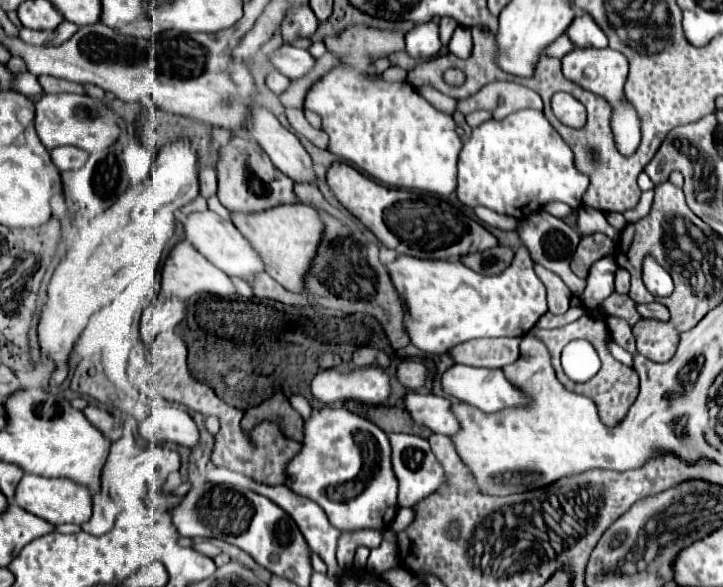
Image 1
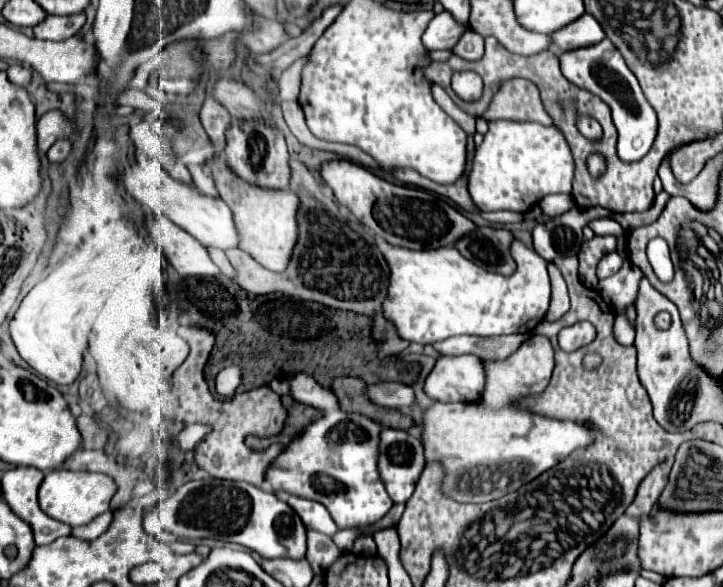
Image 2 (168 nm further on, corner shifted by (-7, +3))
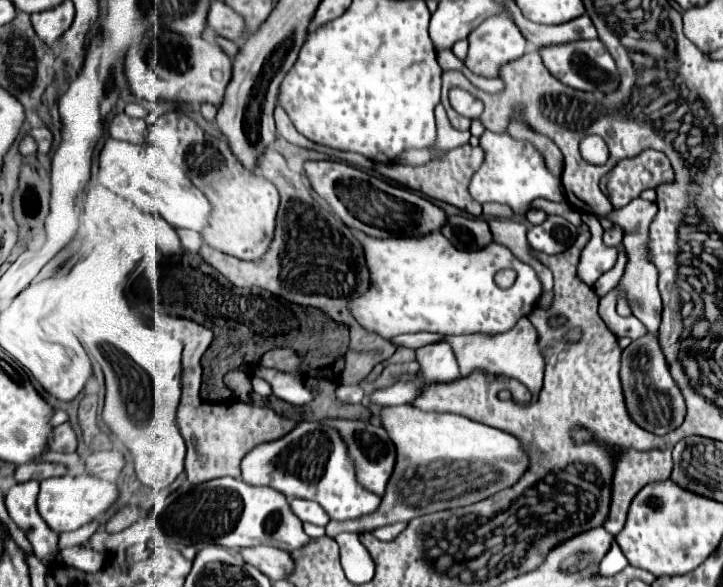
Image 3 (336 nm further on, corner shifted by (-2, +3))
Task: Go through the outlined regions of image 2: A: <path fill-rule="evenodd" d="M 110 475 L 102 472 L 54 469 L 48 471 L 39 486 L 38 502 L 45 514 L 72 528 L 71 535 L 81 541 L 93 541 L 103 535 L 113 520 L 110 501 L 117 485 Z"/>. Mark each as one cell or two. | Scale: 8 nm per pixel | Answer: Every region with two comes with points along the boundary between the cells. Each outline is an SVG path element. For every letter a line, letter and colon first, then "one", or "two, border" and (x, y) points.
A: two, border (108, 510), (101, 512), (84, 524), (71, 527)

